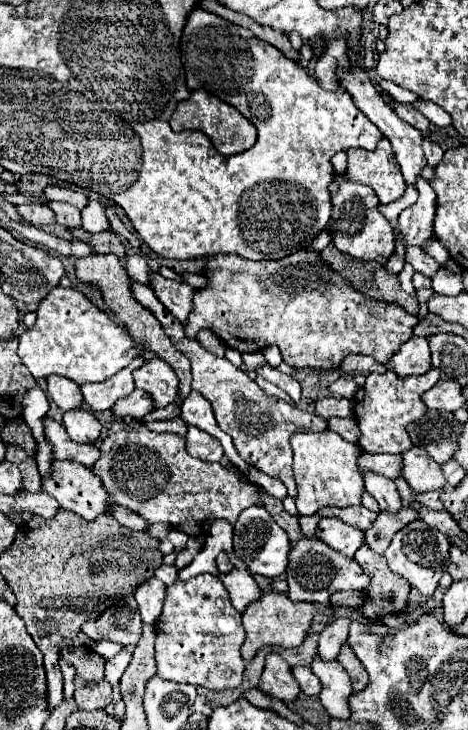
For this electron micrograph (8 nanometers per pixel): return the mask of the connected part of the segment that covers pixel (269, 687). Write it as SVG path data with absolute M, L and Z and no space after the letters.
M278 653L266 655L266 667L258 689L280 701L294 701L296 695L300 693L298 681L294 679L290 665Z

